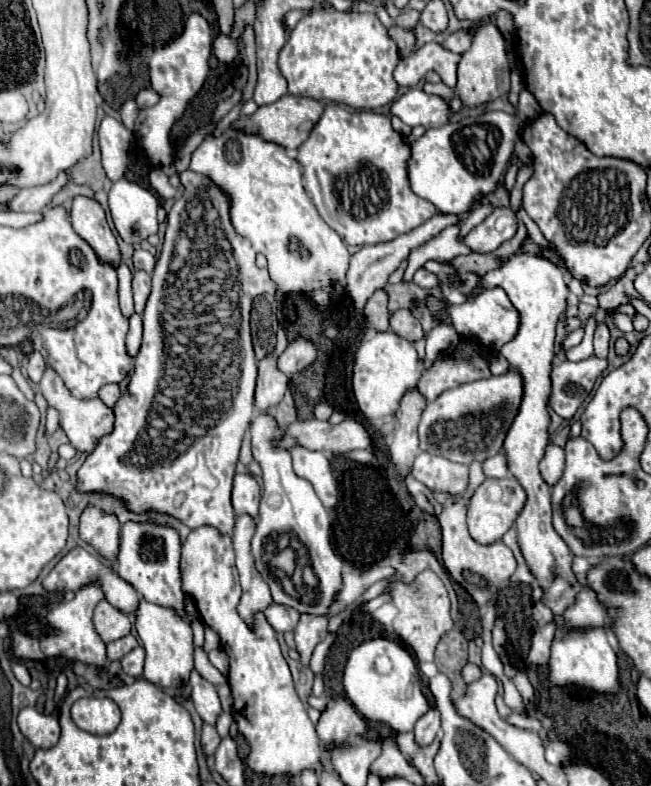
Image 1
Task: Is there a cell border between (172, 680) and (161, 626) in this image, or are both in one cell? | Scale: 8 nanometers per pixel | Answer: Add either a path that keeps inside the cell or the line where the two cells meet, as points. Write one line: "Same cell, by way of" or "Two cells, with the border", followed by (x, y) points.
Same cell, by way of (161, 655)

